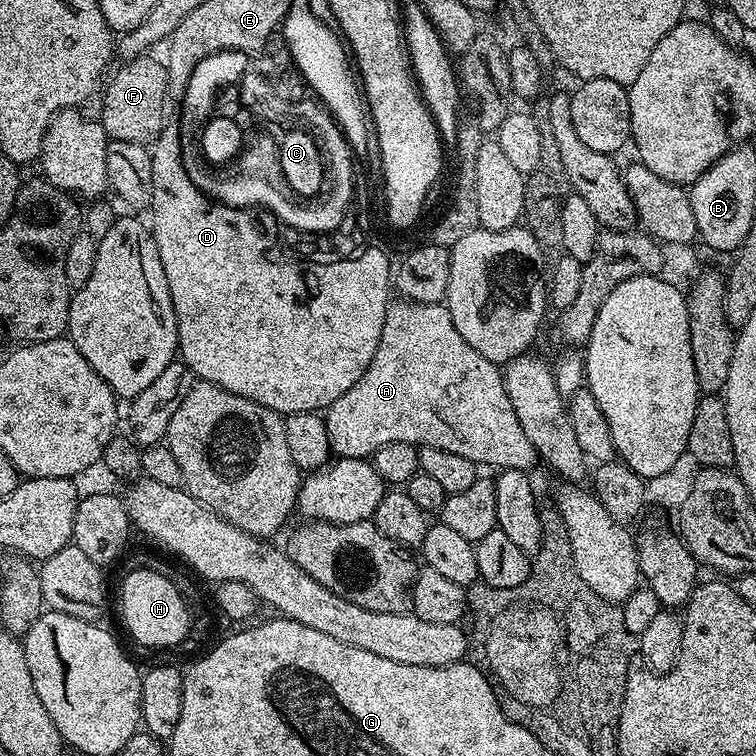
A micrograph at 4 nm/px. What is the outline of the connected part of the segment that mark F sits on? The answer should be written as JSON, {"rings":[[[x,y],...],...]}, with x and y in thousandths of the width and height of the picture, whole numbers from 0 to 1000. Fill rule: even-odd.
{"rings":[[[192,71],[181,79],[172,79],[157,86],[153,102],[142,107],[138,122],[138,139],[132,143],[130,157],[138,169],[138,176],[144,185],[156,188],[177,188],[194,192],[205,185],[216,167],[220,149],[217,136],[225,132],[222,126],[222,93],[216,83],[212,85],[201,75]]]}

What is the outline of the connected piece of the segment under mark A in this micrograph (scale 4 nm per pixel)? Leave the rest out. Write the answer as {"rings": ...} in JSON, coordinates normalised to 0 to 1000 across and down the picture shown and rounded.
{"rings":[[[515,401],[505,447],[489,484],[484,484],[484,495],[427,546],[443,602],[458,608],[479,608],[489,606],[505,590],[516,590],[516,585],[537,585],[595,595],[595,601],[611,601],[611,606],[622,606],[631,616],[647,614],[655,622],[702,620],[712,604],[701,579],[696,579],[696,569],[690,569],[690,558],[685,558],[685,548],[680,548],[680,537],[675,537],[665,491],[648,479],[648,474],[638,474],[638,468],[606,442],[606,431],[601,431],[586,401],[528,401]]]}

